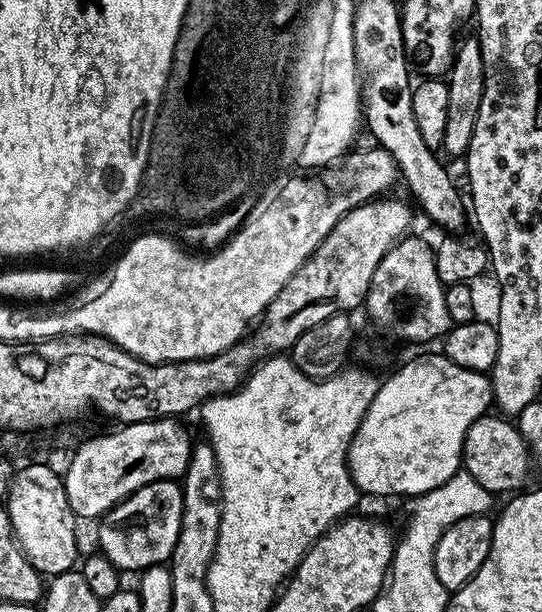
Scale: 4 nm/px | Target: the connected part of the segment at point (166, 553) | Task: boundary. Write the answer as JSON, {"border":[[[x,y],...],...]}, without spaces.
{"border":[[[171,479],[138,489],[129,499],[124,499],[99,520],[99,550],[121,572],[139,573],[148,567],[167,564],[178,541],[178,529],[182,525],[182,487]]]}

